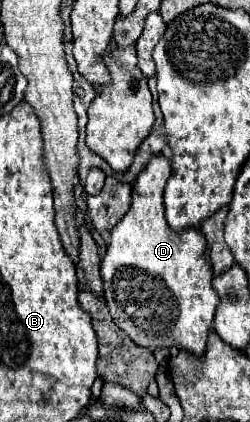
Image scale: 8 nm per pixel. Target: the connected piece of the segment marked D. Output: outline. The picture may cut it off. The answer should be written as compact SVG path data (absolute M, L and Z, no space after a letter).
M153 155L145 169L139 173L131 193L131 207L123 215L123 219L111 229L107 253L101 261L101 279L105 285L103 297L115 325L123 329L133 339L133 343L139 343L149 351L157 347L179 347L195 355L203 355L207 333L213 327L213 315L219 299L211 285L213 269L207 259L205 235L195 227L189 227L185 231L173 231L165 221L163 187L169 175L171 163L163 155Z

